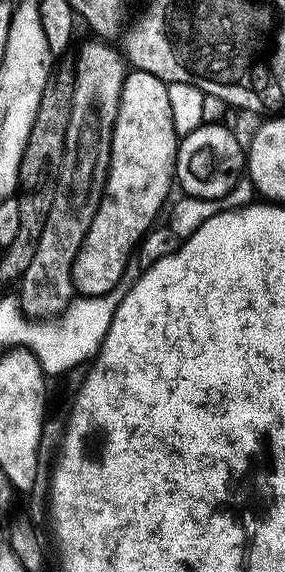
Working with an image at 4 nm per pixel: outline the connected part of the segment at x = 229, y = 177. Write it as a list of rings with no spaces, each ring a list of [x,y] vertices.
[[[206,121],[178,142],[175,183],[178,188],[182,187],[185,195],[222,199],[224,195],[234,194],[233,186],[243,179],[246,171],[246,148],[233,136],[232,129],[221,123]]]

